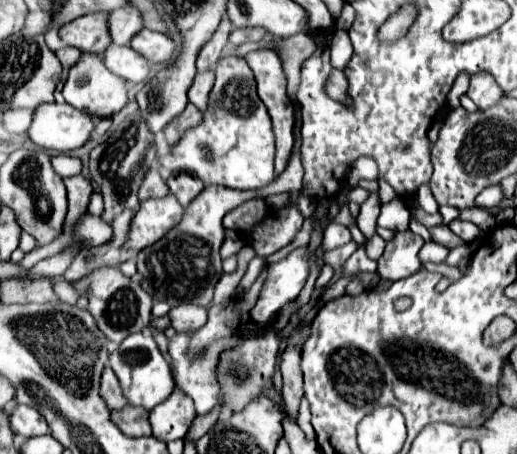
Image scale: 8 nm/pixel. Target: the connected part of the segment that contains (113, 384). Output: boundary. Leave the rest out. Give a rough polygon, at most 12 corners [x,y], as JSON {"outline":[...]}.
{"outline":[[105,366],[101,374],[103,402],[111,410],[127,406],[123,402],[119,380],[113,370]]}

